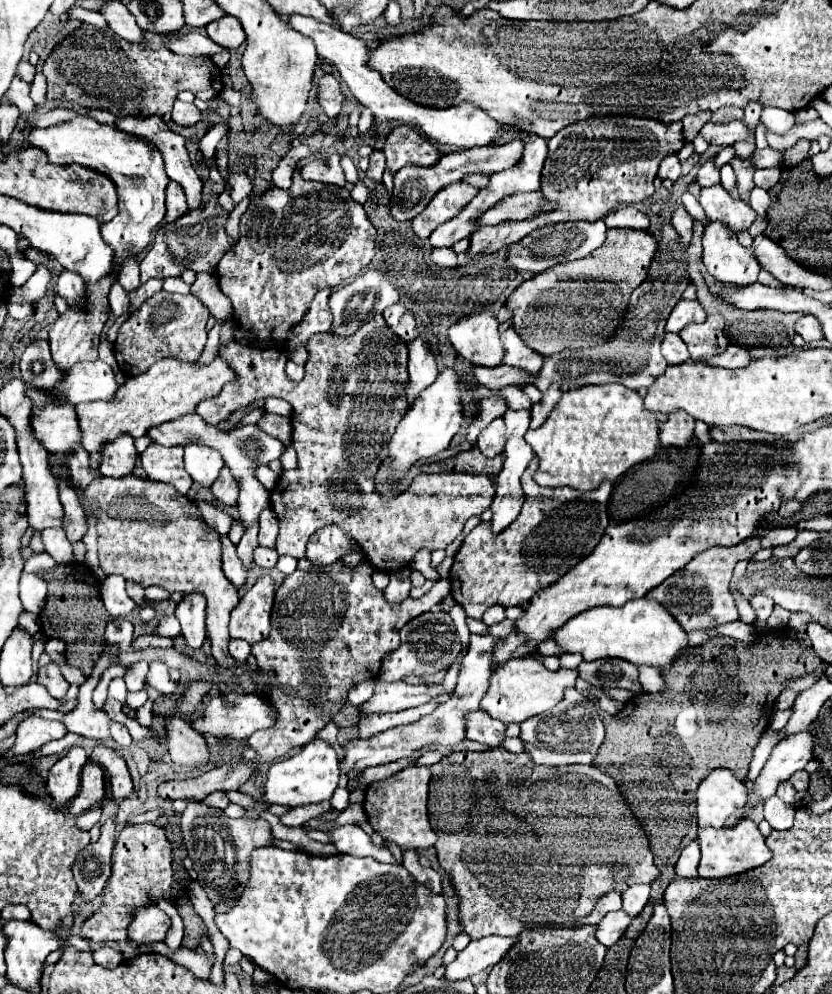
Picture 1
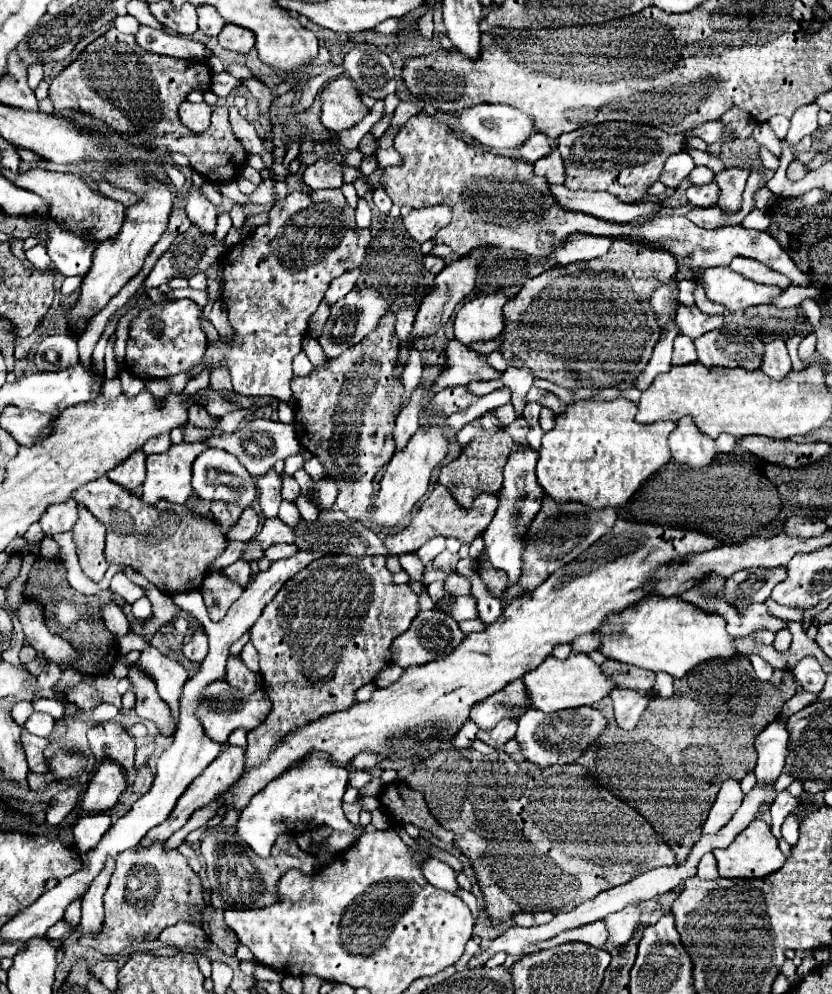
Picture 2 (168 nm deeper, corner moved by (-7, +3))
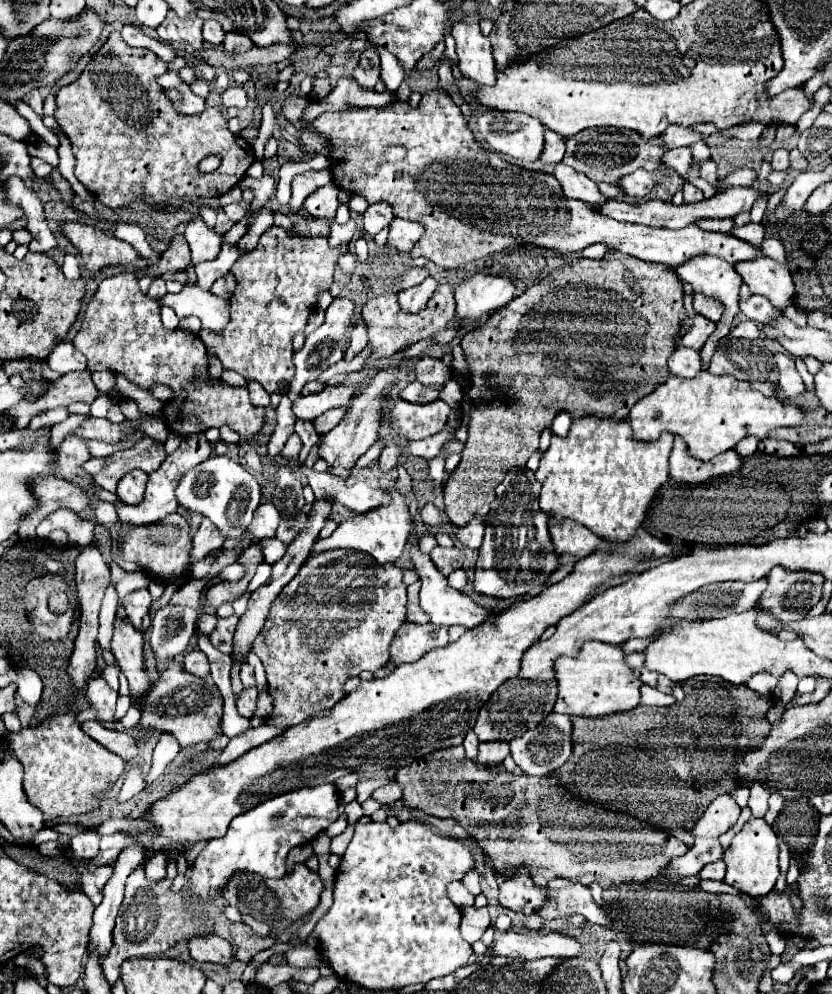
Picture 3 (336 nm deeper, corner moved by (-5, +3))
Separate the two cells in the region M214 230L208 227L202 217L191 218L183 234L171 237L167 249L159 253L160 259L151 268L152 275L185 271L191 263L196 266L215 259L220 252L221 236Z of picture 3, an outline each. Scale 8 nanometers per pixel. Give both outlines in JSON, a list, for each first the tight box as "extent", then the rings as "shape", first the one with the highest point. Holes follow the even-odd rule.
[{"extent":[183,217,221,263],"shape":[[[202,217],[191,218],[183,231],[191,252],[191,263],[215,259],[221,248],[221,236],[205,223]]]},{"extent":[151,234,191,276],"shape":[[[183,234],[171,237],[169,244],[167,244],[167,249],[159,254],[160,259],[151,268],[151,273],[154,276],[169,272],[185,271],[191,264],[189,244]]]}]

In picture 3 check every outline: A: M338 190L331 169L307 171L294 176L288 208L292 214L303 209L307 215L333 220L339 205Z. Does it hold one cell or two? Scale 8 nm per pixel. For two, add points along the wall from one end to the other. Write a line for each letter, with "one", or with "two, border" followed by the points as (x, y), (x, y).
A: two, border (332, 182), (330, 181), (314, 190), (303, 201), (303, 208)

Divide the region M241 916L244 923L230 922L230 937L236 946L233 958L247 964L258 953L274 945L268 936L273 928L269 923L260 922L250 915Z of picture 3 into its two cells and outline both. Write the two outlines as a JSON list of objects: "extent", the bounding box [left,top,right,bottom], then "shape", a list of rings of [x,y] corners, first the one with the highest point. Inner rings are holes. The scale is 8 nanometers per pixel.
[{"extent":[242,914,273,938],"shape":[[[242,914],[242,921],[251,929],[254,935],[262,938],[268,938],[270,931],[273,930],[269,923],[260,922],[260,920],[252,918],[250,915]]]},{"extent":[230,922,272,964],"shape":[[[230,922],[230,937],[234,941],[233,958],[237,961],[247,964],[249,960],[253,960],[258,953],[265,951],[268,947],[272,947],[272,939],[258,937],[251,932],[251,929],[245,923]]]}]

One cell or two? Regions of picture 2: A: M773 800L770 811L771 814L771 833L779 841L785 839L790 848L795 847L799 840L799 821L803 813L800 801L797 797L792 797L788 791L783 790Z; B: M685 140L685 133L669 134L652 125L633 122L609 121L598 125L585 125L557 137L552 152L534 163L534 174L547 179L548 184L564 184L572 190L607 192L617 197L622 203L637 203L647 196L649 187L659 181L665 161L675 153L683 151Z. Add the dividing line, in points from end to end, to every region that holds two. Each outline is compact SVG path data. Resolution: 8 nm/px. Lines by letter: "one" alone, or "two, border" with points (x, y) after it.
A: two, border (798, 815), (791, 813), (784, 819), (780, 826), (782, 837)
B: two, border (556, 144), (564, 163), (565, 178), (563, 183)

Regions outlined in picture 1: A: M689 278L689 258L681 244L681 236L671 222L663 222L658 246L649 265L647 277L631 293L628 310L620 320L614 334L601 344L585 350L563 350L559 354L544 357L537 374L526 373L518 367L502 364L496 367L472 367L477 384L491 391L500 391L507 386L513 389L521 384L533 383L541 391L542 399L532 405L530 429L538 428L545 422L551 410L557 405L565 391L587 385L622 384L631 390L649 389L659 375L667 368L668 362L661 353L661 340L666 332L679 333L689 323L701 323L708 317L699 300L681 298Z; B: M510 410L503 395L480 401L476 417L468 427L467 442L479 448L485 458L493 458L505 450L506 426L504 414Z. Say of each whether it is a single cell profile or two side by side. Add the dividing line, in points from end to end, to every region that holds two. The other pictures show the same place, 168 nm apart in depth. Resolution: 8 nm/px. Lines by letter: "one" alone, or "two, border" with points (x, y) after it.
A: two, border (682, 299), (668, 314), (664, 325), (666, 331)
B: two, border (502, 418), (495, 417), (479, 433), (475, 444)

